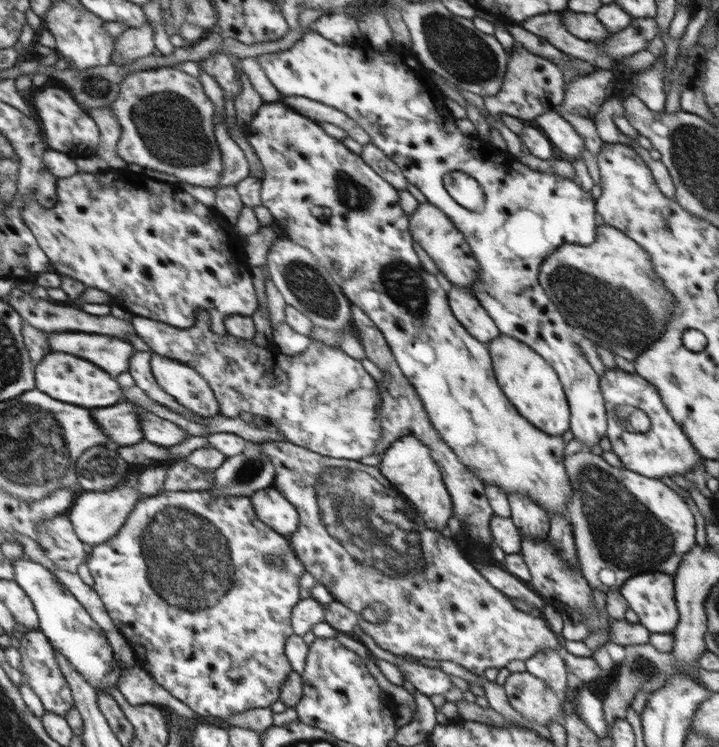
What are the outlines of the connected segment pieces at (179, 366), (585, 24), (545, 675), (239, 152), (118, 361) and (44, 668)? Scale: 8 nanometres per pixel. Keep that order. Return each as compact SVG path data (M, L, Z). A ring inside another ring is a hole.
M157 353L152 364L162 388L194 414L214 417L222 413L221 402L210 382L192 365Z
M566 8L561 17L568 32L585 42L600 42L611 36L595 14L577 13Z
M542 649L532 655L526 663L526 671L542 679L559 695L567 690L567 671L565 660L554 649Z
M224 120L217 125L217 137L221 144L223 160L225 161L225 171L223 172L222 180L218 187L237 186L251 176L250 162L246 158L246 152L232 138L230 126Z
M54 332L54 336L50 334L50 345L56 352L86 356L86 360L94 360L114 376L130 373L132 360L138 354L130 342L119 337L88 332Z
M33 629L23 636L19 649L23 656L20 670L25 674L25 680L43 700L47 711L60 716L68 716L68 712L77 706L77 700L73 693L73 686L65 675L65 670L61 666L50 637L46 636L46 633L41 629Z

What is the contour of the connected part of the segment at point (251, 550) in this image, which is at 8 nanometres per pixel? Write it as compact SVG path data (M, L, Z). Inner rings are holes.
M170 491L142 498L117 536L108 542L95 545L92 558L88 561L97 582L95 590L106 603L120 630L135 648L141 665L148 669L164 688L196 709L198 714L225 719L257 708L270 708L282 700L285 682L295 671L287 654L290 636L295 635L293 610L302 602L301 580L309 570L297 555L292 540L261 519L251 497L217 495L214 491ZM271 556L281 558L285 565L274 564L269 559Z

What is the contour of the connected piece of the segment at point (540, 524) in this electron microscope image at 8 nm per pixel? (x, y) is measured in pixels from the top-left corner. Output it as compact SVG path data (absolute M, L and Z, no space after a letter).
M509 492L507 495L511 508L511 519L521 536L527 538L547 538L551 524L550 516L529 496L519 492Z

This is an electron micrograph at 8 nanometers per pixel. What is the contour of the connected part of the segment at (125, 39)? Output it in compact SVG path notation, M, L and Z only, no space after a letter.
M150 24L142 28L131 27L117 38L115 53L121 56L125 62L134 63L145 56L156 52L156 40L154 40L154 28Z

